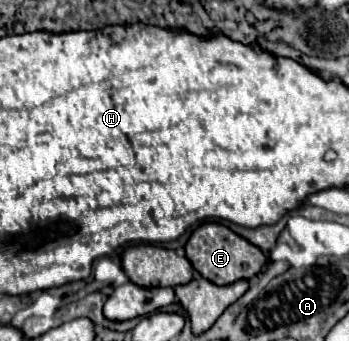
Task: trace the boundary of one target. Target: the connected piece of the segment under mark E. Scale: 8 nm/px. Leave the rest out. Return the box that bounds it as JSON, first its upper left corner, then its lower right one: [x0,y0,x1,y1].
[185,222,265,286]

